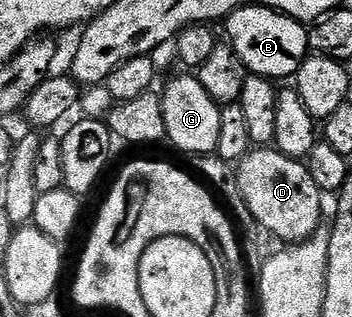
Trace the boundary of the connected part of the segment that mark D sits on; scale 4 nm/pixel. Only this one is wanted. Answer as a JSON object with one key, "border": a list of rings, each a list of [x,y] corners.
{"border":[[[257,146],[236,165],[239,190],[243,193],[251,214],[273,236],[286,245],[300,244],[322,227],[321,200],[323,193],[317,189],[308,167],[300,160],[292,160],[273,146]]]}

